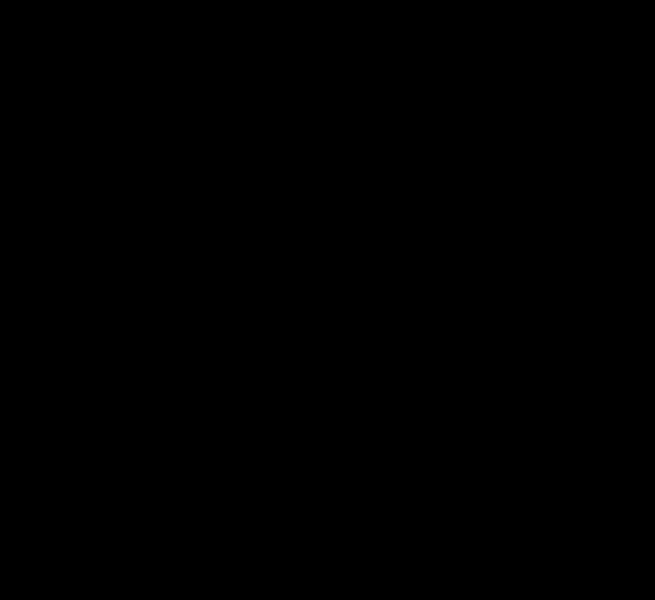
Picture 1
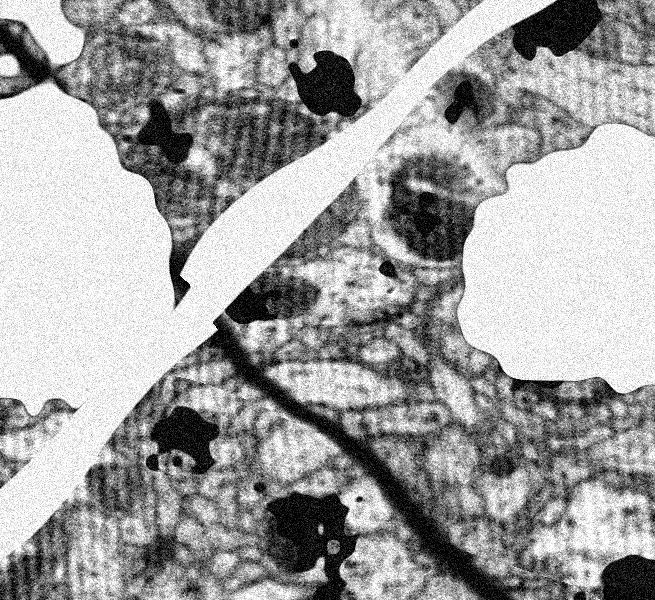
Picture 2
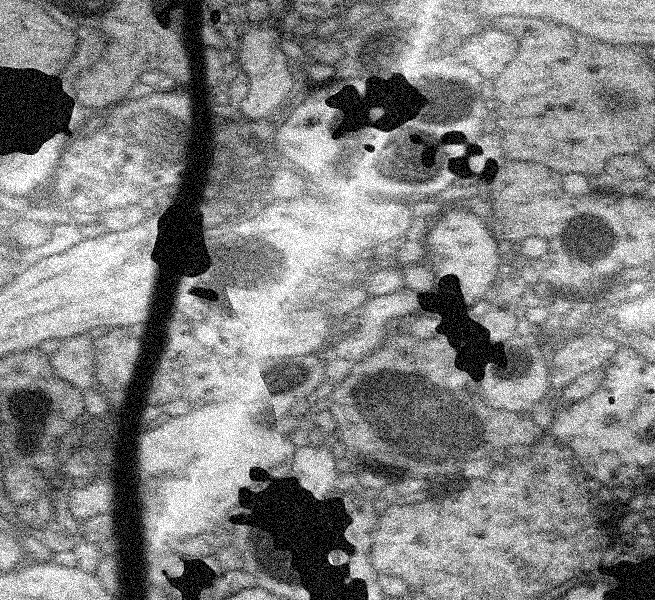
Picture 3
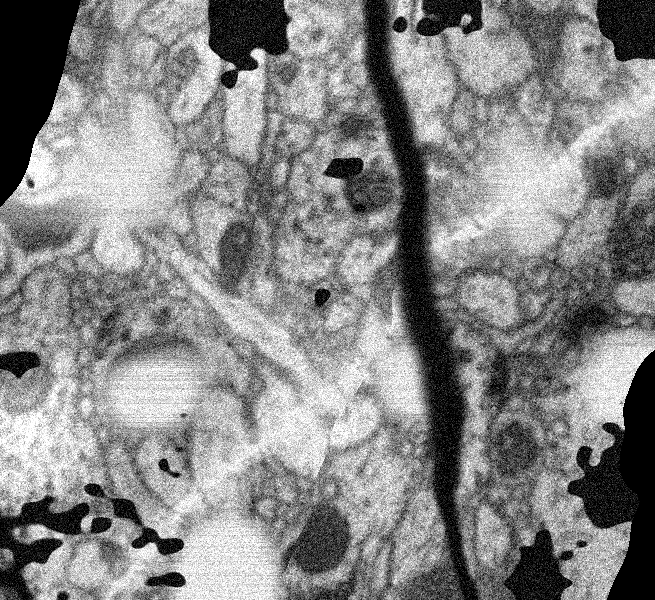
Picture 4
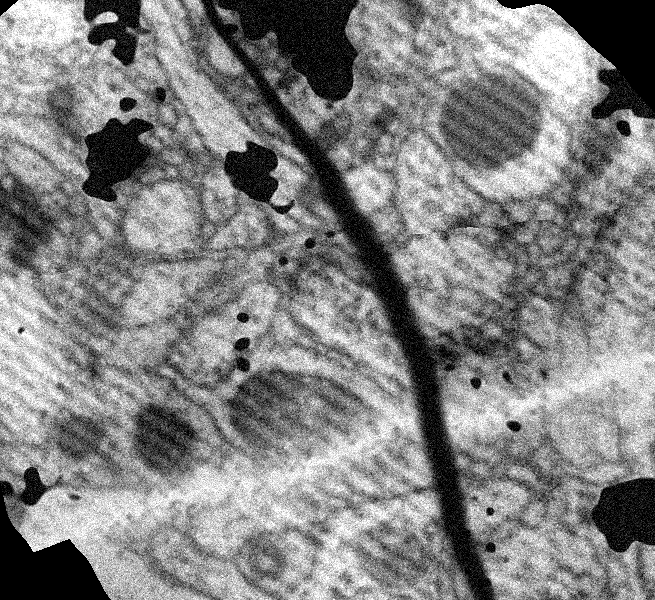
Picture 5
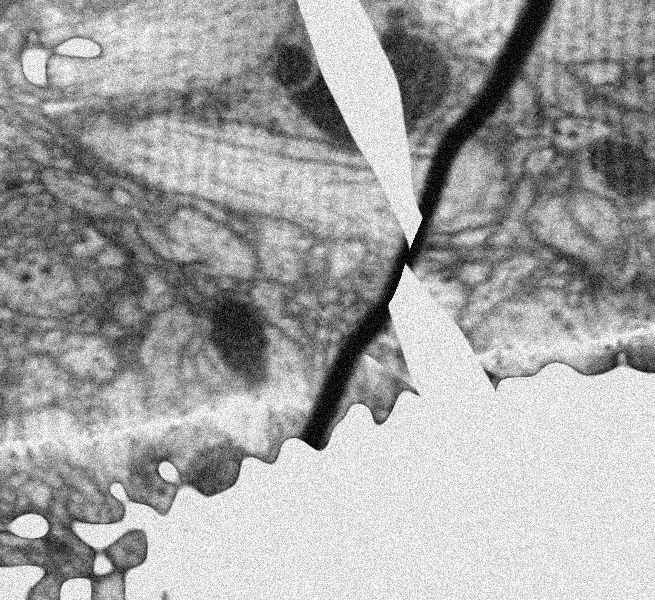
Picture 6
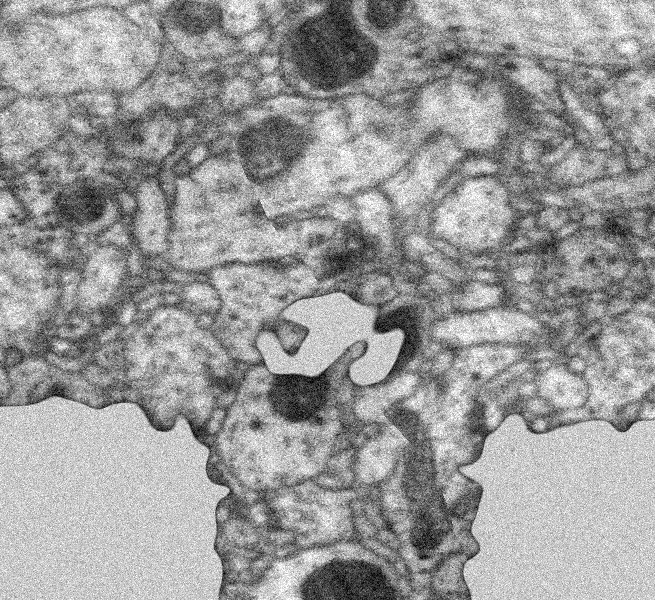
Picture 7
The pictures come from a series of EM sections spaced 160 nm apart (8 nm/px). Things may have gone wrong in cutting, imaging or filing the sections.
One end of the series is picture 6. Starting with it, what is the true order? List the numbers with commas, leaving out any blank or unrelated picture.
6, 7, 5, 2, 3, 4

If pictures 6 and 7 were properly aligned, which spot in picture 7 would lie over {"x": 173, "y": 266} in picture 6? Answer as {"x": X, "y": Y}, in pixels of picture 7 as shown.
{"x": 465, "y": 243}

